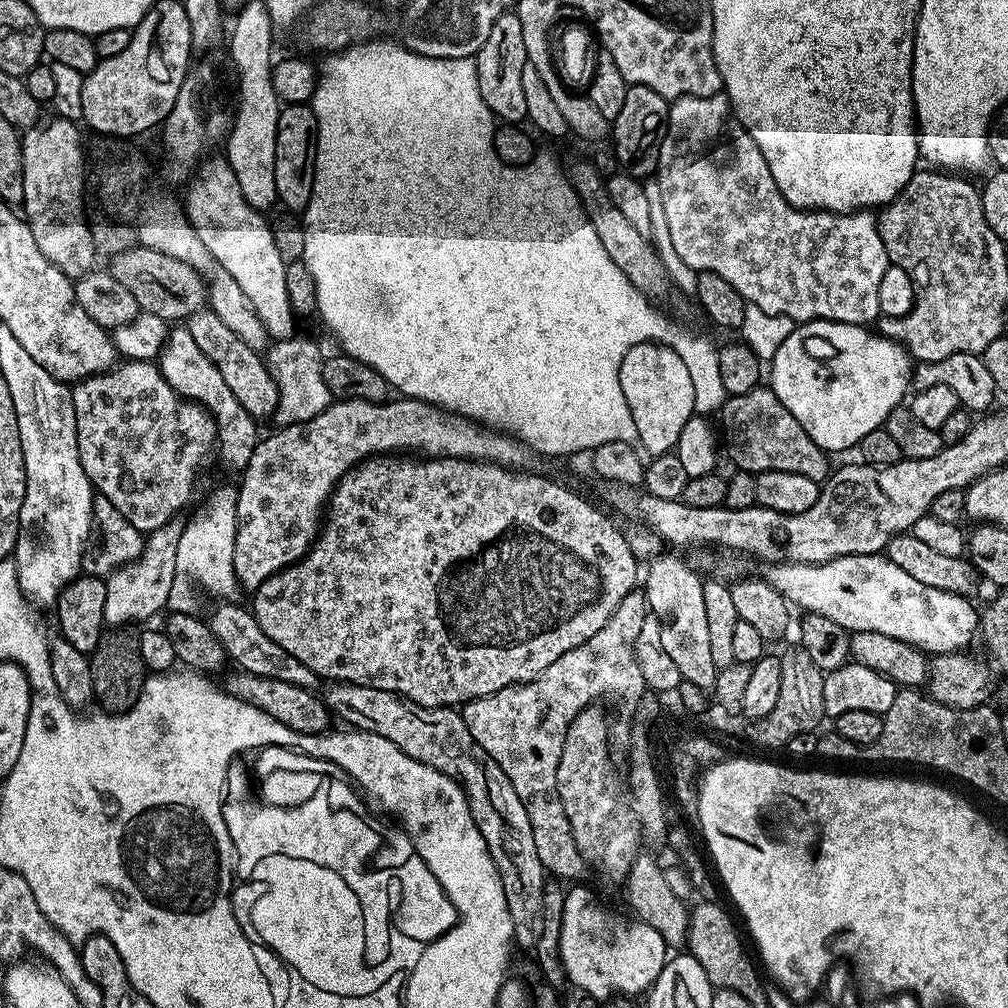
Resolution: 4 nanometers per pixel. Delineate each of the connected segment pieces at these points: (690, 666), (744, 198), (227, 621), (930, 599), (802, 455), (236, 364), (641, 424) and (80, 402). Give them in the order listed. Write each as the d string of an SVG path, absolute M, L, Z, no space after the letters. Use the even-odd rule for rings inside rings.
M667 554L655 557L647 565L647 568L648 577L645 580L643 577L642 588L647 595L651 615L656 616L662 626L662 647L666 650L666 654L670 654L674 666L678 666L681 681L689 680L695 686L711 690L716 681L718 669L710 658L710 633L706 627L706 605L702 598L702 586L704 585L702 576L699 576L690 565L683 564L678 557L667 556Z
M721 94L711 96L710 98L694 98L693 96L681 96L668 109L668 129L664 135L663 142L660 143L660 162L656 165L654 173L655 179L660 179L660 200L658 196L658 208L664 211L662 223L670 226L670 238L674 241L674 250L678 254L678 258L682 258L682 262L686 262L686 266L690 266L692 271L697 272L713 272L714 274L722 274L722 278L726 278L726 282L730 282L730 286L734 286L734 290L738 290L738 294L742 294L742 298L749 304L758 306L766 314L770 316L783 317L785 321L791 322L807 322L810 320L833 320L834 322L842 322L843 324L863 324L871 325L873 321L880 316L880 307L878 306L878 285L882 283L882 274L886 274L888 269L888 255L886 254L886 246L882 246L882 238L880 232L876 228L877 217L868 210L857 210L854 212L821 212L819 210L809 210L806 208L795 208L790 202L786 202L786 198L782 198L782 194L778 190L778 186L774 182L774 178L770 174L770 166L766 166L766 158L762 158L762 150L758 150L758 142L754 142L754 138L750 138L750 134L742 127L740 121L736 119L732 105L728 103L727 95Z
M220 602L209 616L206 616L211 632L222 642L223 648L228 654L229 661L243 672L257 674L258 677L275 678L278 681L290 682L291 685L303 688L317 689L320 678L316 673L298 662L292 654L283 650L282 646L267 638L256 617L247 607L239 608L236 602Z
M884 554L843 556L821 564L772 562L767 568L766 578L770 586L782 593L789 605L797 609L804 608L805 613L822 614L830 618L830 622L838 622L838 626L842 626L849 634L875 630L877 634L890 634L890 638L910 642L915 648L921 648L925 654L959 652L967 649L967 644L978 636L978 608L971 604L968 596L959 596L946 590L934 590L934 586L922 586L922 582L910 578L906 570L894 566L894 562L890 562Z
M757 386L744 394L729 395L719 410L718 419L723 451L737 463L739 471L755 474L786 470L790 474L803 474L818 485L823 485L828 479L829 453L819 448L814 438L810 438L810 434L798 426L798 418L794 418L794 414L790 414L790 410L778 402L771 387Z
M207 306L188 317L186 327L194 342L202 349L202 354L206 354L206 358L210 358L214 366L218 366L218 374L222 374L234 398L238 398L238 402L246 406L248 413L257 418L271 417L278 406L278 386L261 353L246 346L246 342L242 342L242 338L238 338L238 334L234 334L234 330L230 330L230 326L226 326L226 322L222 322L222 318L218 318L218 314L214 314Z
M647 340L626 350L620 367L620 385L626 406L630 406L630 418L634 418L639 447L649 457L671 453L681 437L682 428L696 412L694 382L688 364L682 362L670 346Z
M129 360L71 385L80 465L99 495L110 498L130 526L145 534L177 519L192 500L196 475L216 448L216 423L200 404L185 400L160 372L159 363Z

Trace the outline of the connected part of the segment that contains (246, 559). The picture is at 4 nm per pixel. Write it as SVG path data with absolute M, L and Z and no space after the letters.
M392 398L382 404L371 404L361 400L336 400L322 414L306 422L285 424L275 429L268 437L257 439L250 462L242 469L244 476L238 483L236 493L236 537L234 538L234 574L236 583L248 594L255 593L266 578L283 568L289 568L301 560L312 545L322 527L322 513L332 499L332 492L351 468L363 460L385 454L419 454L424 458L453 456L463 460L485 460L500 464L503 468L524 470L534 459L528 445L516 436L489 428L465 416L447 411L425 400Z

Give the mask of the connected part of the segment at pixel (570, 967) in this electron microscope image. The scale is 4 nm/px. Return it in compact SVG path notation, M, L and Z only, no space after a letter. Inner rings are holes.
M580 886L565 891L562 906L560 957L568 975L568 984L600 1002L615 997L635 998L639 992L640 995L647 993L658 974L662 974L670 956L662 934L658 934L654 926L635 918L627 920L603 908L590 889L576 887Z

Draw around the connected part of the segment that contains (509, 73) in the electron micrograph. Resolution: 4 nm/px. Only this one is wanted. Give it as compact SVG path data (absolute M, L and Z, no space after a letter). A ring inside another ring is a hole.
M505 10L490 26L490 35L482 42L474 57L478 70L478 90L482 90L482 102L491 110L497 121L519 125L527 121L526 97L522 91L522 70L527 66L526 45L522 43L522 22L515 11ZM521 120L521 121L520 121Z

